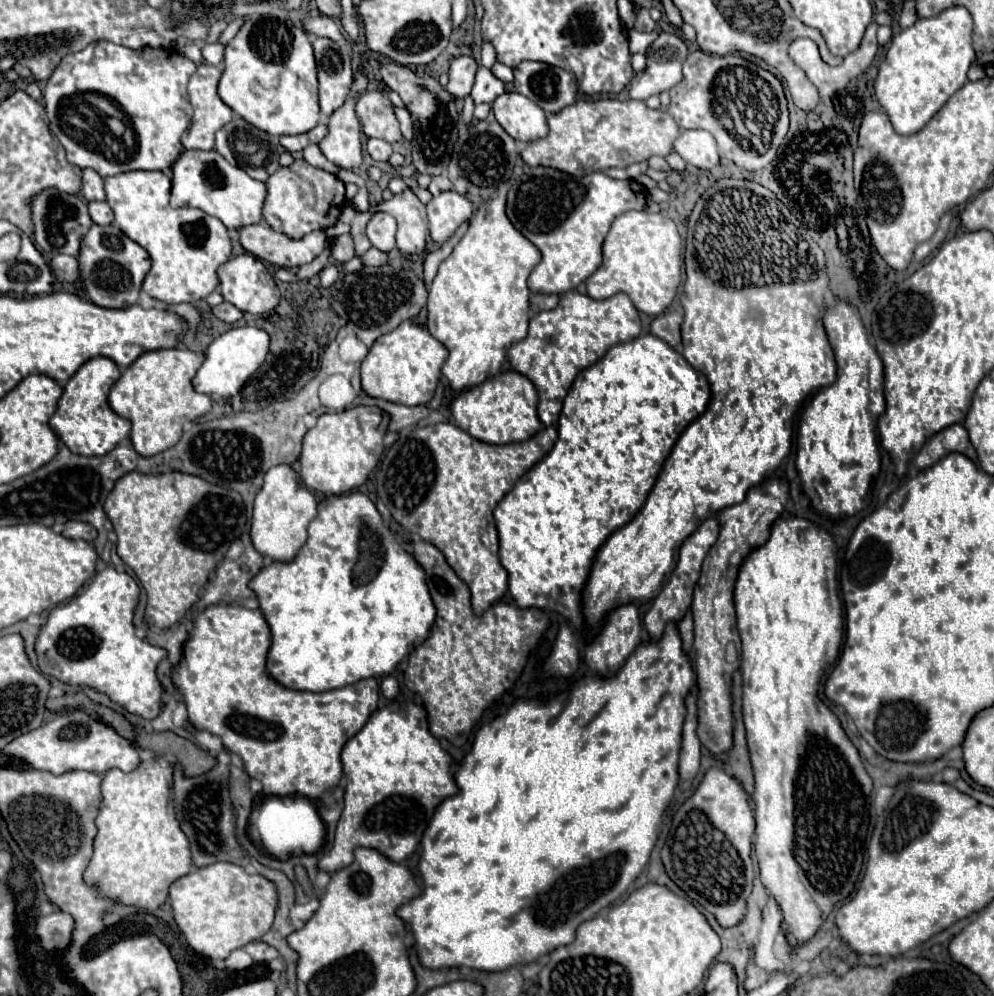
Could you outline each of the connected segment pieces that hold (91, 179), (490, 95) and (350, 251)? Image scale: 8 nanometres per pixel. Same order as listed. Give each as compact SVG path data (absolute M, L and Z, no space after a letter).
M83 169L83 197L87 201L105 201L103 177L93 169Z
M481 65L477 71L477 77L475 77L473 91L471 91L471 97L475 99L475 103L491 103L503 91L505 91L505 83L501 79L497 79L491 73L491 69Z
M347 233L347 235L339 235L339 237L333 241L333 245L331 245L331 257L333 257L335 261L343 263L343 261L349 261L353 255L355 255L355 245L353 245L351 235L349 235L349 233Z

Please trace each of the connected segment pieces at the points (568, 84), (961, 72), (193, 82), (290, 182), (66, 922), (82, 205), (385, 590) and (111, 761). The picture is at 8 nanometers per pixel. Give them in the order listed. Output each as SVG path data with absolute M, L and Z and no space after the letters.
M523 61L513 73L515 89L537 103L545 113L557 113L577 97L577 83L561 67Z
M957 5L941 11L937 17L917 19L915 25L891 39L887 57L875 79L875 95L897 133L911 135L921 131L945 101L967 81L969 65L975 61L971 33L973 17L965 7Z
M199 65L195 75L189 79L189 97L191 97L191 105L193 105L193 119L189 129L183 133L181 143L186 150L211 150L215 143L215 131L221 129L225 123L229 123L233 119L233 111L229 105L225 105L217 93L217 83L221 77L221 69L213 67L213 65Z
M297 159L289 167L279 167L267 179L267 197L263 205L263 219L275 229L285 231L285 235L293 239L301 239L303 235L315 229L329 229L337 223L341 209L345 207L345 185L333 173L307 165L307 161Z
M55 911L37 919L37 935L45 949L67 949L71 945L75 921L69 913Z
M45 189L33 199L31 219L35 223L35 243L41 249L41 253L45 253L45 257L53 257L59 253L79 255L81 239L85 237L87 229L93 225L87 211L87 201L77 195L59 193L57 189Z
M361 491L323 499L317 517L309 523L309 539L297 557L263 567L249 587L257 593L259 607L273 635L267 671L289 689L329 691L373 675L387 675L411 649L427 639L435 621L435 605L427 593L425 571L401 547L373 501Z
M81 709L67 711L57 715L53 721L41 725L39 729L33 729L31 733L25 733L11 741L5 749L7 755L15 755L19 759L25 759L31 767L51 771L53 775L61 775L67 771L93 771L103 775L105 771L119 767L121 771L133 771L139 767L139 747L135 747L133 741L127 741L111 725L105 721L97 721L91 715L87 715Z

